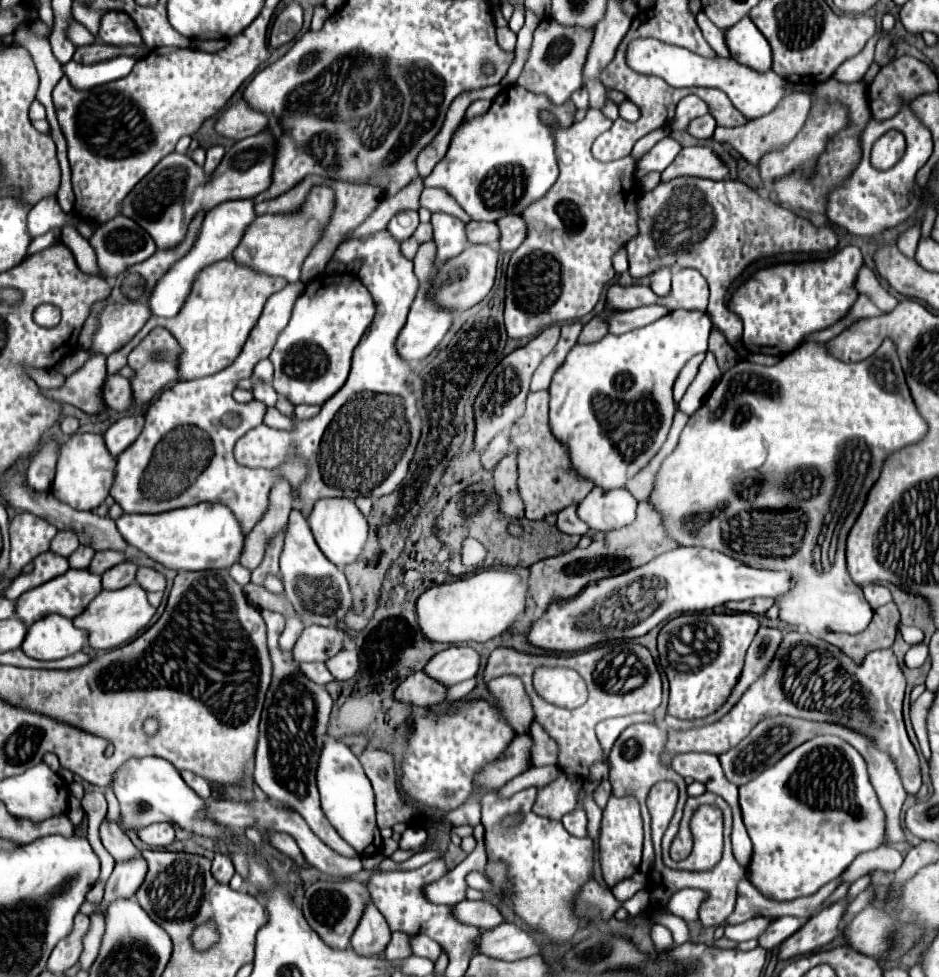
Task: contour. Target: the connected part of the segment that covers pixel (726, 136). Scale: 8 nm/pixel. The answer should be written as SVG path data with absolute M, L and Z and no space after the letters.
M794 92L794 96L786 96L786 100L782 100L782 104L778 104L774 112L760 116L756 120L750 120L744 126L736 126L736 128L718 126L712 138L720 144L730 144L744 160L758 166L758 160L762 160L762 156L770 152L770 148L782 148L782 144L790 144L790 140L794 140L794 136L798 134L798 128L802 128L802 124L806 122L810 109L810 97L802 92Z

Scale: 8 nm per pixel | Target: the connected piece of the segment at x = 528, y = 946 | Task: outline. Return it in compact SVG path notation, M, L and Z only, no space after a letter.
M504 922L498 928L482 932L482 940L478 940L474 954L486 954L500 960L518 960L538 954L538 946L528 932L524 932L516 924Z

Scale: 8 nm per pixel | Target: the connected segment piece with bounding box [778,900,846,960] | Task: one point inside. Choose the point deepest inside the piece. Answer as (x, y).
(821, 928)

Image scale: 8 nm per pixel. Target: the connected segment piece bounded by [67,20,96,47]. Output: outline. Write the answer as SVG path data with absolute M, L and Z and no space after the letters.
M72 20L70 24L74 24L74 26L70 26L67 30L68 38L74 42L76 47L89 45L96 40L96 36L94 34L90 34L80 22L76 22L76 20Z

